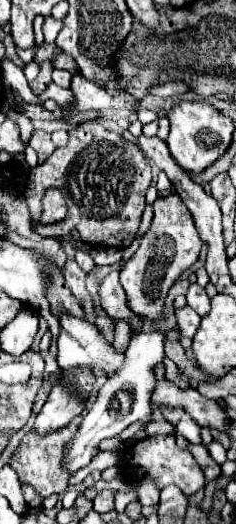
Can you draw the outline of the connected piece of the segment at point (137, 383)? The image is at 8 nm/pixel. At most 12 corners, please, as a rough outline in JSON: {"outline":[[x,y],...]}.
{"outline":[[162,332],[132,336],[122,370],[98,392],[66,448],[84,468],[104,438],[150,416]]}

